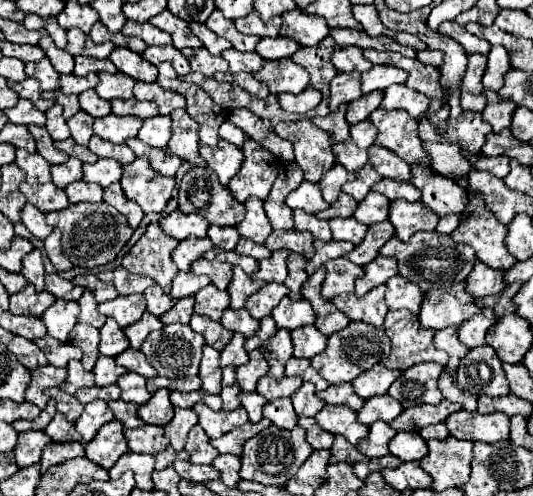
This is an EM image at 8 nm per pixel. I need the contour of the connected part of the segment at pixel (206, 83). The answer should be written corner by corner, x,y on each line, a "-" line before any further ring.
188,74
184,76
186,82
198,84
202,86
202,90
206,90
214,102
218,102
220,106
224,106
226,110
234,110
234,108
248,108
250,106
250,94
246,94
242,88
234,86
234,84
220,84
212,78
206,78
202,74

